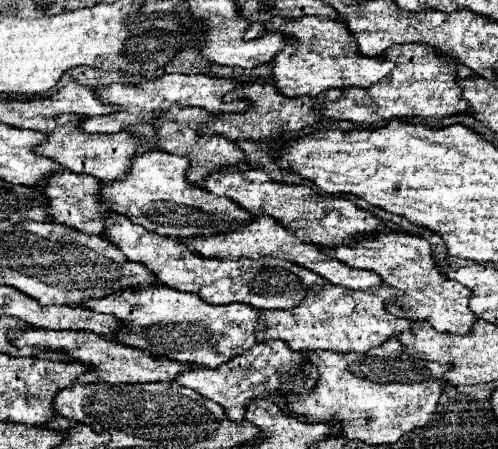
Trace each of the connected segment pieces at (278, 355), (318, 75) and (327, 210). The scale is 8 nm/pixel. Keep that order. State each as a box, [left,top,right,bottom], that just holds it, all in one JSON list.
[[175,340,317,422],[245,16,393,98],[193,164,385,246]]

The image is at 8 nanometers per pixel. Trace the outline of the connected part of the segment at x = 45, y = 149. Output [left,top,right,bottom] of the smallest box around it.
[35,114,141,182]

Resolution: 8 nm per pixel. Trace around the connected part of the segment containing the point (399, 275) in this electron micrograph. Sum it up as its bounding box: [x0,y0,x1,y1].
[325,230,477,334]

